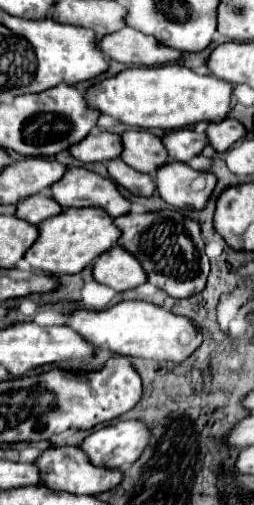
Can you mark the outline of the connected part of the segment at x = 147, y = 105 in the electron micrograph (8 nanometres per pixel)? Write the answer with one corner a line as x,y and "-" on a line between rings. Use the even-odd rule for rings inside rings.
182,64
164,66
136,66
126,68
116,76
104,78
86,90
86,104
100,114
108,114
114,120
136,128
160,128
178,130
196,122
224,120
230,110
232,84
214,76
198,76

